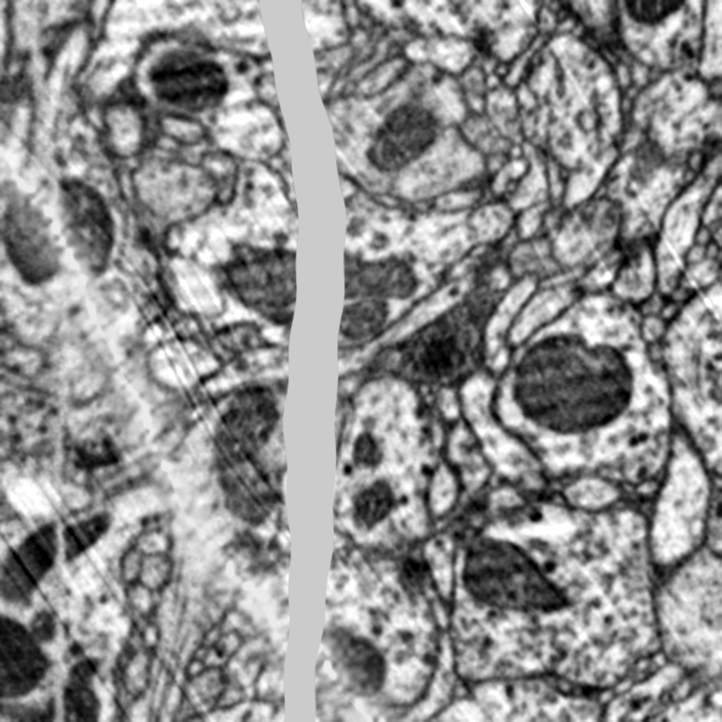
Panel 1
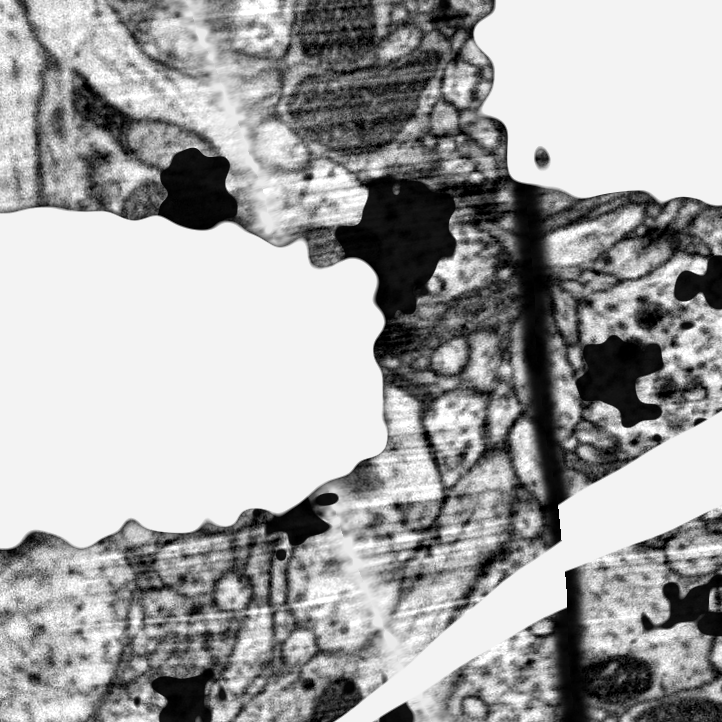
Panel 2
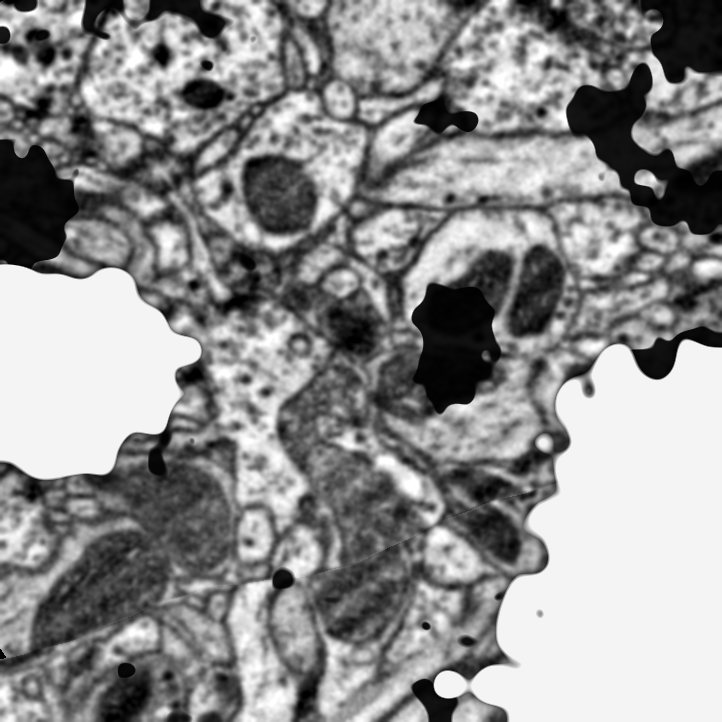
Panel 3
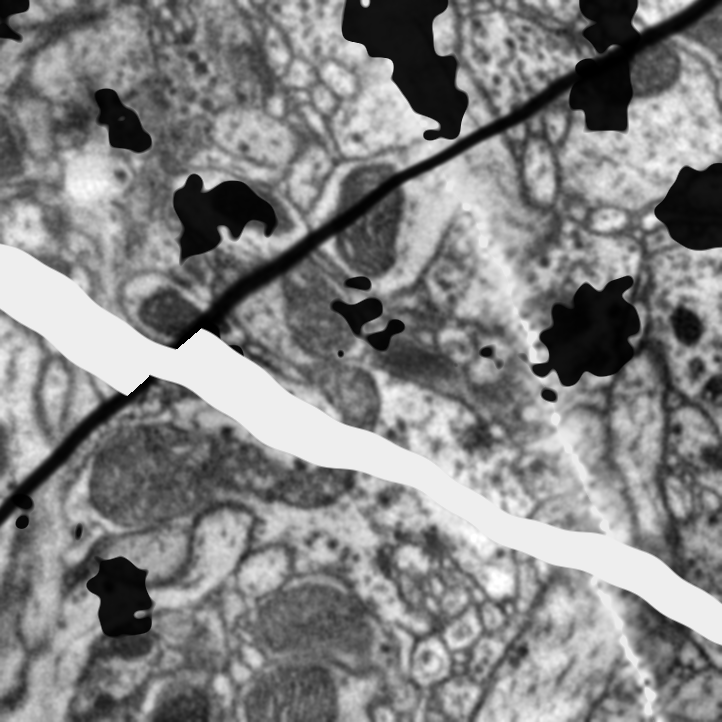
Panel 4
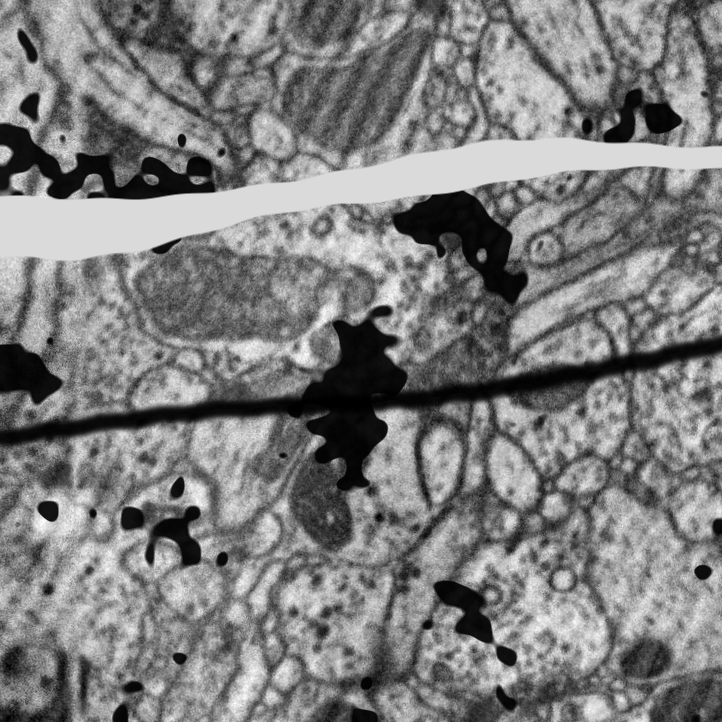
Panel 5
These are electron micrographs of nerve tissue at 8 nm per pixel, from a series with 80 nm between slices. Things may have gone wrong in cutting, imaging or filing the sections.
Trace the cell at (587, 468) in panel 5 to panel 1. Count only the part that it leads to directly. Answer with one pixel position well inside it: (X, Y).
(591, 494)

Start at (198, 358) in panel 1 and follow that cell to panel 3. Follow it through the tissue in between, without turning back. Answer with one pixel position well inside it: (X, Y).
(450, 559)

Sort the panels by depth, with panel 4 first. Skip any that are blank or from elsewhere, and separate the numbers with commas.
4, 3, 2, 5, 1

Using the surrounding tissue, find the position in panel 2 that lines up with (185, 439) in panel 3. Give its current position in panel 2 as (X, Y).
(409, 151)

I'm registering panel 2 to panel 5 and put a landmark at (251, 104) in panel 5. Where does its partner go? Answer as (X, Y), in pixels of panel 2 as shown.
(259, 103)

